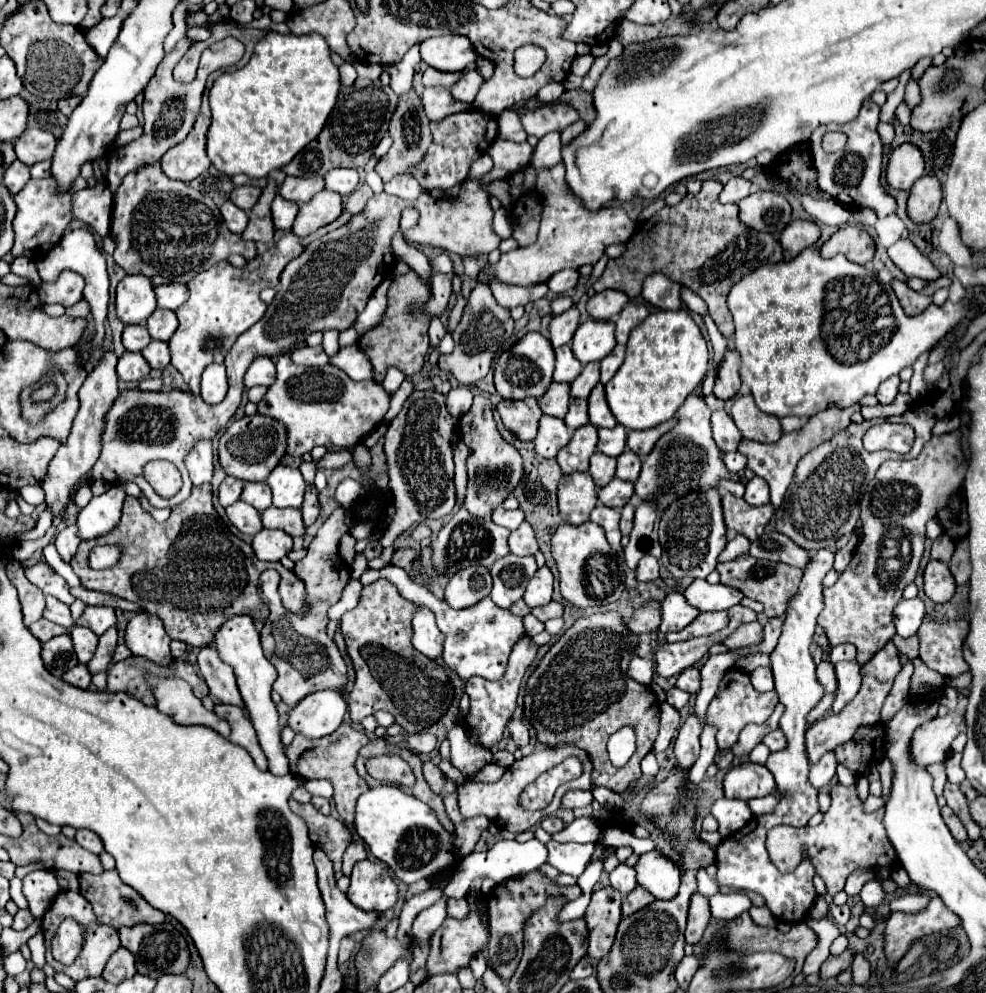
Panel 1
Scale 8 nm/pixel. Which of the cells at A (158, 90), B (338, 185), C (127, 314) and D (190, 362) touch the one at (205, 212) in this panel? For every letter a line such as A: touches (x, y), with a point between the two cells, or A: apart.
A: touches (132, 171)
B: apart
C: touches (139, 273)
D: touches (204, 270)

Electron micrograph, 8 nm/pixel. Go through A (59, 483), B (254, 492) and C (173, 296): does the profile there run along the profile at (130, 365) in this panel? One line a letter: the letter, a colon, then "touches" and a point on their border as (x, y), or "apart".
A: touches (115, 368)
B: apart
C: apart

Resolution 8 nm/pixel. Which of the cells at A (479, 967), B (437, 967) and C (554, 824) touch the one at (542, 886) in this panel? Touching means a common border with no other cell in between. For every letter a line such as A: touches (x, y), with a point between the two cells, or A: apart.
A: touches (485, 958)
B: touches (487, 929)
C: apart

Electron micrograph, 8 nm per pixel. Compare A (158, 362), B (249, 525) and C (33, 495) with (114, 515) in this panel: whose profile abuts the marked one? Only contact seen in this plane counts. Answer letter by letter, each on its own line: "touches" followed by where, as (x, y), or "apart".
A: apart
B: apart
C: apart

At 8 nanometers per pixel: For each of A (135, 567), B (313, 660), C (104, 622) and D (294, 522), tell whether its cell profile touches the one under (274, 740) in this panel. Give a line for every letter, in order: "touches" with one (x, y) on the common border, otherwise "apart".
A: touches (231, 618)
B: touches (267, 658)
C: apart
D: apart

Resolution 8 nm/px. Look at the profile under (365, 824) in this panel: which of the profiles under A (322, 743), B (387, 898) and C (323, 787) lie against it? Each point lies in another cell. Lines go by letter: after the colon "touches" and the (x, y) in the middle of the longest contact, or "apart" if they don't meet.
A: touches (355, 806)
B: touches (387, 868)
C: apart

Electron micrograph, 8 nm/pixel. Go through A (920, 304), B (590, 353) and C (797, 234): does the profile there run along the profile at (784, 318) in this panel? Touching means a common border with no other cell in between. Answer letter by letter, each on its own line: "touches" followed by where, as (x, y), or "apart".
A: touches (902, 307)
B: apart
C: touches (797, 254)

